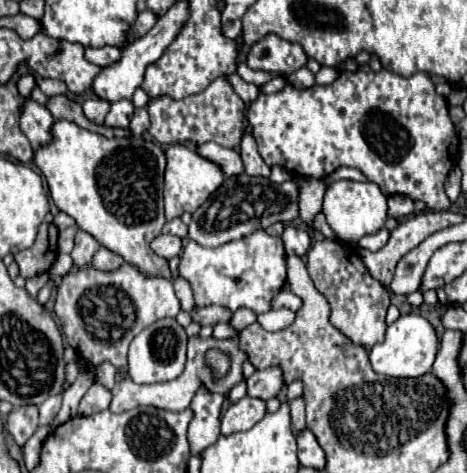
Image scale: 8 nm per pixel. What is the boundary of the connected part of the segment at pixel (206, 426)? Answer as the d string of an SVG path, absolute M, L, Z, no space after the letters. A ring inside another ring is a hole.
M201 385L199 393L193 397L191 409L195 411L195 417L189 425L189 445L191 453L197 455L199 449L205 449L207 445L215 443L221 427L221 407L223 407L225 395L211 393L205 385Z

